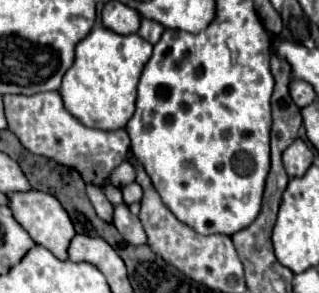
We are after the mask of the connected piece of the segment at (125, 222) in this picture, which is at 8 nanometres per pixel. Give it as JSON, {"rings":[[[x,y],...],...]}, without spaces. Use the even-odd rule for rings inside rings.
{"rings":[[[119,203],[113,207],[113,225],[123,235],[123,239],[131,245],[143,245],[147,243],[147,235],[143,231],[143,225],[137,215],[133,215],[127,207],[127,203]]]}

